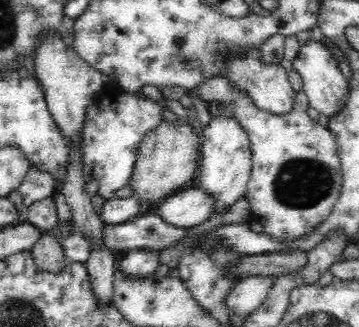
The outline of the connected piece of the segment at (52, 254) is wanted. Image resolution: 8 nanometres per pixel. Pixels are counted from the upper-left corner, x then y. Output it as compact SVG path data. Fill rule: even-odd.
M44 232L38 242L34 243L31 253L37 267L52 274L62 274L70 263L65 257L60 239L48 232Z

